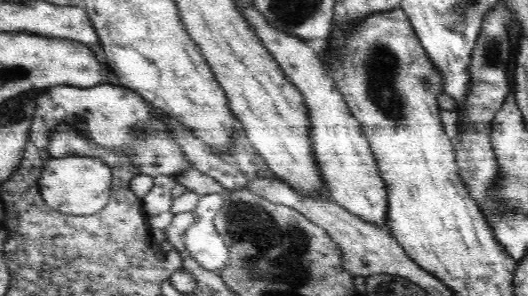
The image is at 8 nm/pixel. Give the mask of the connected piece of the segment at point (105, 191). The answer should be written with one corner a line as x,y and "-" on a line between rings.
78,154
62,158
46,156
37,184
45,203
56,211
75,216
92,215
103,210
110,199
112,172
98,158

